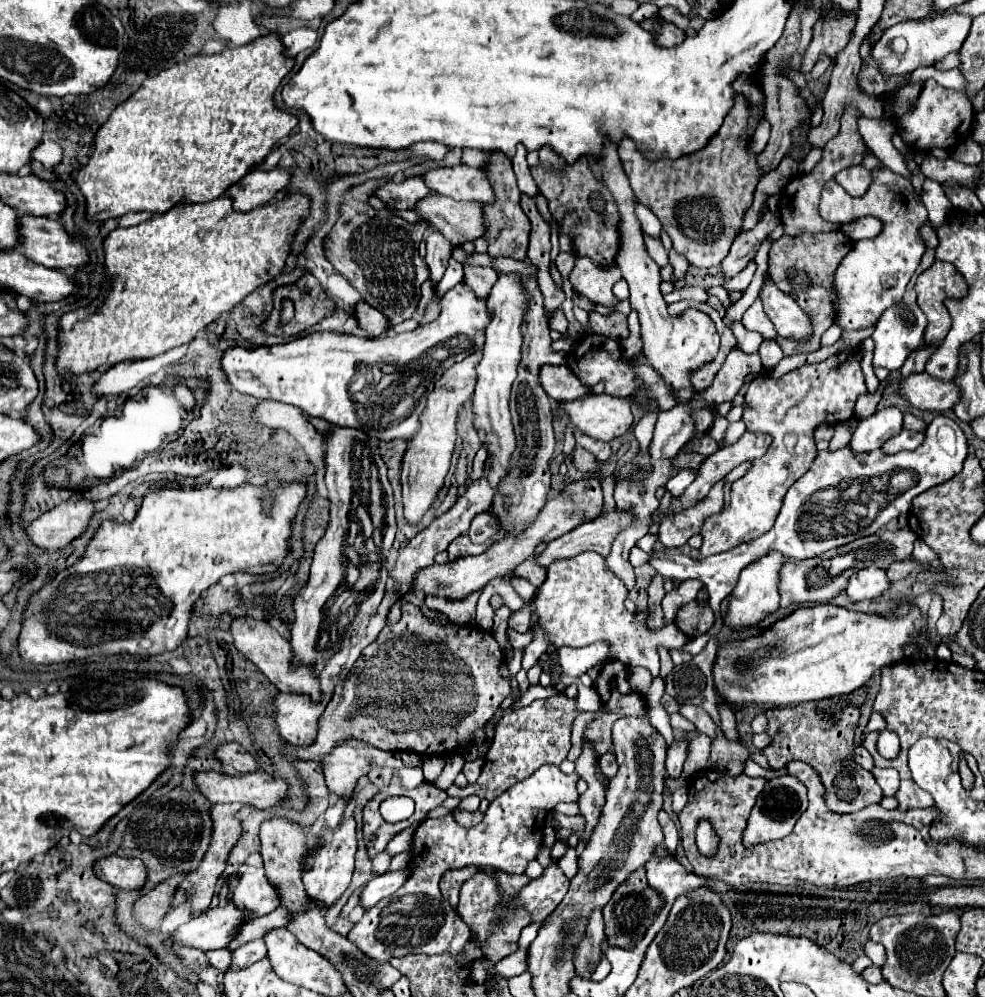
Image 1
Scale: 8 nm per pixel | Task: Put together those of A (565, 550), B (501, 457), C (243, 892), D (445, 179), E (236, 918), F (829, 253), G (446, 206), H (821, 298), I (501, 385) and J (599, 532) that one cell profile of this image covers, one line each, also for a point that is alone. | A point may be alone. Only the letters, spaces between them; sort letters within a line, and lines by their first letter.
A J
B I
C
D
E
F H
G

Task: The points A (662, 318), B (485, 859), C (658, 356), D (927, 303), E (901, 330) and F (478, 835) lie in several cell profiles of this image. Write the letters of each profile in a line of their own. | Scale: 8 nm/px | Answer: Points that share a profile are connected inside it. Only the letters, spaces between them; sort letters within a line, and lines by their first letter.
A C
B F
D
E

